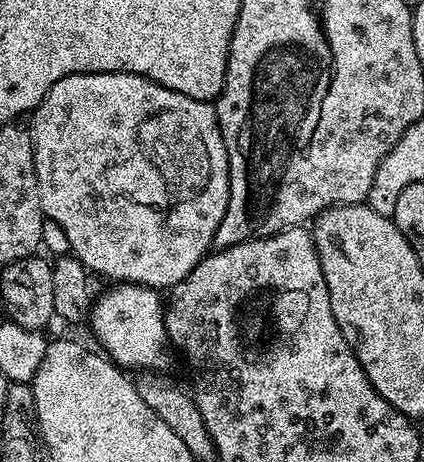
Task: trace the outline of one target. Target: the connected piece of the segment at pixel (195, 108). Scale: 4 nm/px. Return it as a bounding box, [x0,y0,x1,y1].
[32,74,229,288]

